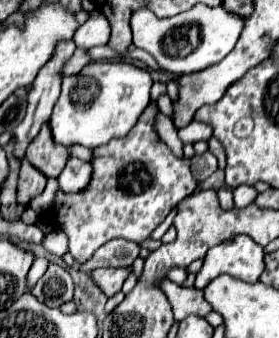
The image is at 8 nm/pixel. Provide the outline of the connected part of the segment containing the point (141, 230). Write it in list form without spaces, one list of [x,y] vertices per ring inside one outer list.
[[[150,102],[126,138],[112,140],[92,150],[92,178],[82,194],[56,192],[50,208],[54,210],[52,224],[68,236],[68,252],[78,264],[90,260],[92,254],[112,238],[134,242],[148,240],[168,212],[196,190],[198,182],[190,172],[190,160],[176,158],[156,132],[158,112],[158,104]]]

